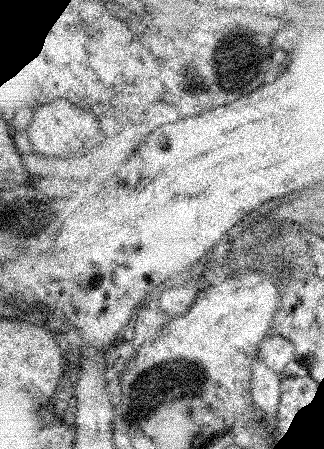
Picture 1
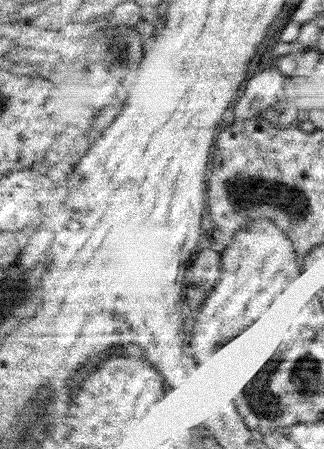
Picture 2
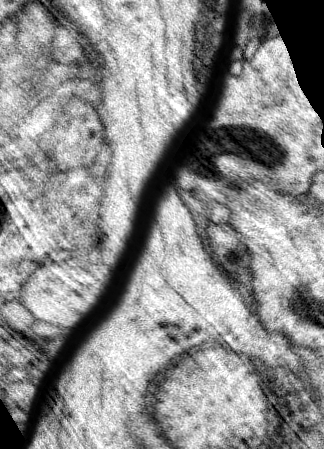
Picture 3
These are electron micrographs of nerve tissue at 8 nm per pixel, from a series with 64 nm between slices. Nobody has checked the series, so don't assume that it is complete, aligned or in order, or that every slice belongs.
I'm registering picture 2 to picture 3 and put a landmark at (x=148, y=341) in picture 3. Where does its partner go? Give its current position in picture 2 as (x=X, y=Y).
(x=97, y=324)

